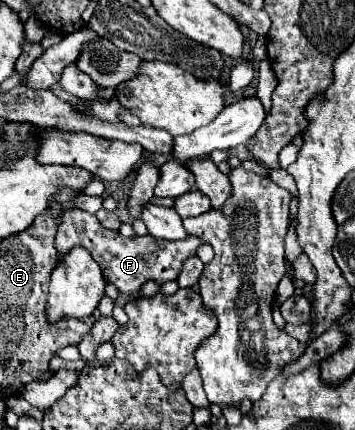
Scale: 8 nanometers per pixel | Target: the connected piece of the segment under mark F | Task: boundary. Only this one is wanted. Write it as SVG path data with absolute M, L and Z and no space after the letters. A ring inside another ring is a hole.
M68 210L62 218L62 224L56 234L56 248L60 256L64 256L70 248L74 246L84 246L90 250L90 254L96 258L96 262L102 268L102 274L108 282L112 282L122 294L132 294L138 292L140 286L146 280L156 280L158 284L164 284L168 280L176 280L182 264L186 258L196 254L196 248L202 244L200 238L188 236L184 240L158 240L152 236L136 236L132 240L124 238L120 232L106 230L100 226L94 214L88 214L84 210Z

